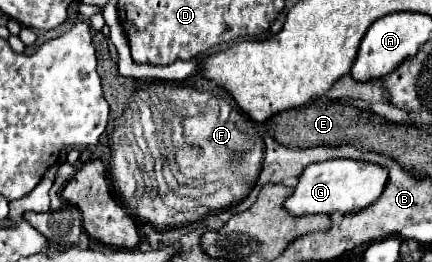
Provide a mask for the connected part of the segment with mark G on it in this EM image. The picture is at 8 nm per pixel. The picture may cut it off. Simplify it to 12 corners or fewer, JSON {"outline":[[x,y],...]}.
{"outline":[[356,160],[310,164],[284,200],[290,216],[374,204],[388,172]]}

